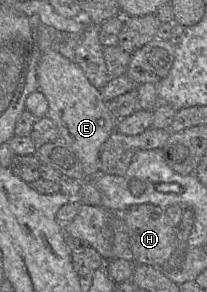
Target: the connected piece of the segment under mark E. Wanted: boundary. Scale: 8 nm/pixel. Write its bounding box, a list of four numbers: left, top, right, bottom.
[37,51,115,178]

